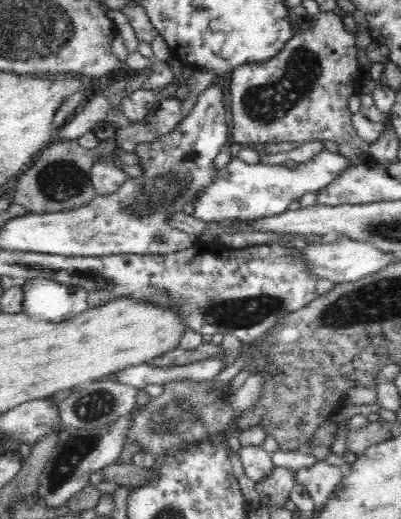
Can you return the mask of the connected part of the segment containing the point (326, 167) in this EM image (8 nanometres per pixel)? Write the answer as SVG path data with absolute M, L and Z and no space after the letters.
M322 148L316 156L299 162L292 168L285 164L248 164L237 156L230 163L214 174L214 179L206 189L201 189L194 200L192 215L197 220L205 222L220 222L225 219L256 219L282 213L289 208L289 204L301 198L307 192L323 190L331 184L339 173L353 162L353 158L345 158Z

